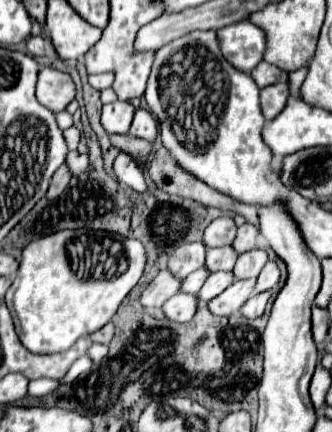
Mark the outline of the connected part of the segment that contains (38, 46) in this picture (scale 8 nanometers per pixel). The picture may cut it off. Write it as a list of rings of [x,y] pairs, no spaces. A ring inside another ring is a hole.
[[[30,36],[26,40],[26,46],[28,46],[28,52],[36,58],[44,58],[46,56],[46,48],[44,48],[44,38],[42,36]]]

